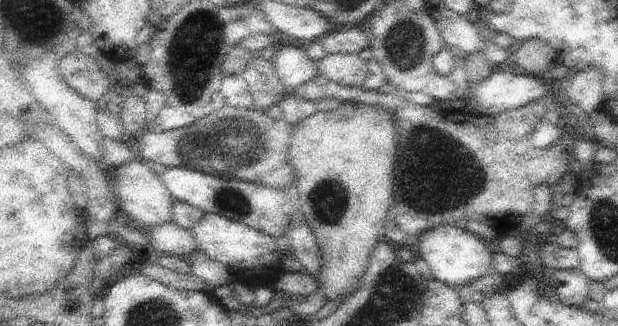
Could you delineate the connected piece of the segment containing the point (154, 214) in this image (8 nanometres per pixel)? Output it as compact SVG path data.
M142 158L117 166L109 181L120 203L120 211L129 215L132 223L146 229L172 220L174 199L171 192L163 185L160 176L153 172Z

